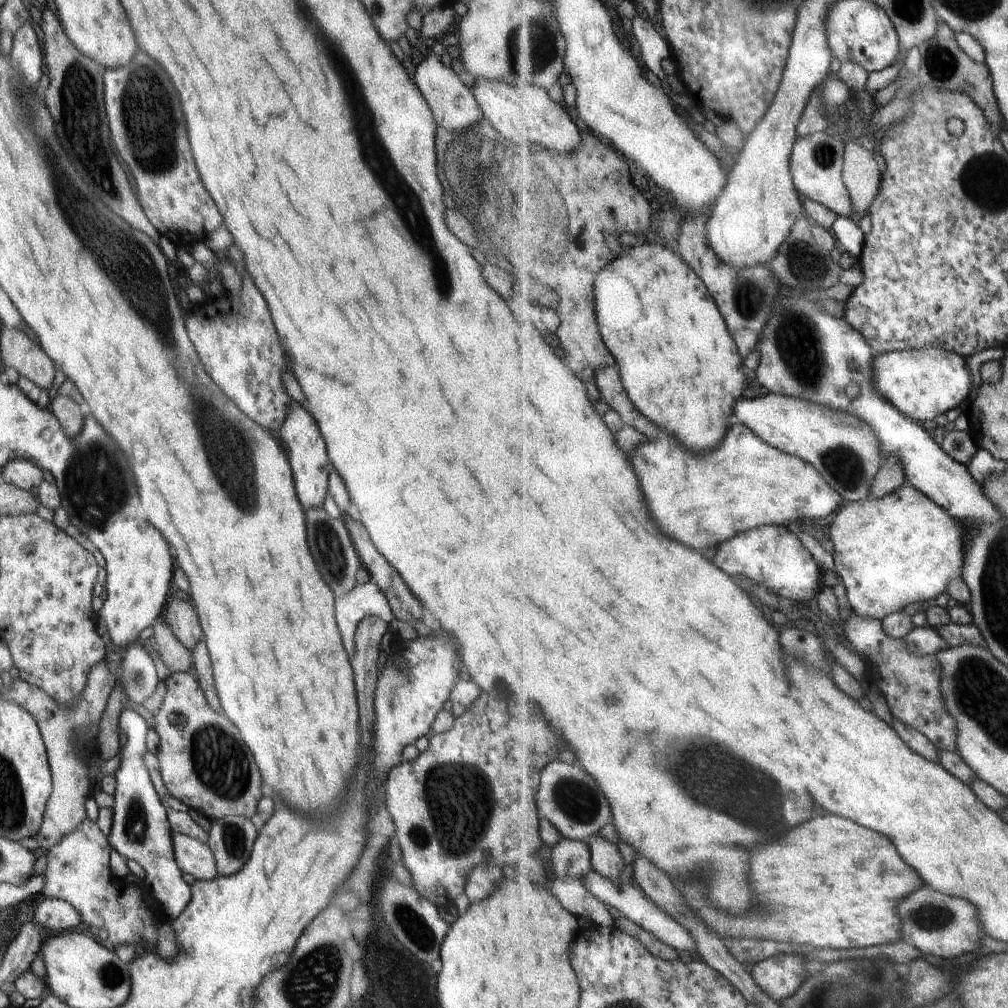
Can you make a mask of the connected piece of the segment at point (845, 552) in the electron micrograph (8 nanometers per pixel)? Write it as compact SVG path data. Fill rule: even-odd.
M906 482L900 490L884 498L871 498L859 502L848 502L835 518L833 526L834 528L831 528L829 536L835 545L834 556L836 572L839 573L847 587L847 596L853 607L852 610L856 611L856 614L864 616L864 618L876 618L876 620L883 622L887 617L903 611L904 608L910 606L910 604L921 603L924 605L927 600L936 600L940 594L950 592L952 582L954 582L956 578L962 578L964 574L967 573L968 540L970 540L972 530L968 530L968 524L966 522L962 522L958 516L951 514L944 506L940 506L940 504L936 502L934 498L930 498L926 492L923 492L920 488L916 488L916 486L908 482Z

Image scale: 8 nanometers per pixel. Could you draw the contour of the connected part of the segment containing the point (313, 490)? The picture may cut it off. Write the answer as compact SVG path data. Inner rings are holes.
M292 402L288 408L288 416L284 420L284 426L280 428L280 438L284 442L284 447L288 450L288 459L294 476L296 493L304 508L323 507L325 498L329 492L328 481L330 475L330 458L326 454L326 444L320 436L320 430L312 416L308 414L300 403Z

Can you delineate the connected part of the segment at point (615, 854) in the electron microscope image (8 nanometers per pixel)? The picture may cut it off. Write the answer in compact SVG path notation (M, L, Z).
M597 835L588 841L588 846L592 857L592 868L608 878L618 880L627 866L618 844Z

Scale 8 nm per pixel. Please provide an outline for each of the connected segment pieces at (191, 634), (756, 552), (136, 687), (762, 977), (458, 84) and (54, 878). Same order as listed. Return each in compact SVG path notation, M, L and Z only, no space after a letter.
M174 598L165 607L164 616L166 617L165 624L174 637L192 654L194 646L198 642L203 642L202 630L200 630L194 608L188 602Z
M762 526L760 529L738 534L732 541L724 542L718 547L716 564L728 574L742 574L752 578L776 596L785 597L790 601L813 604L814 598L824 589L822 577L825 569L821 568L820 561L816 562L812 552L788 526Z
M134 645L130 655L126 655L124 652L119 669L121 670L122 688L131 689L126 694L129 702L141 704L156 691L159 683L156 667L151 658L139 646Z
M777 953L751 968L756 982L777 1002L788 1000L806 982L800 974L806 974L804 958L798 955Z
M431 53L418 64L414 76L414 84L422 94L426 104L428 104L437 127L450 132L466 130L466 128L476 126L480 120L485 119L468 85L454 69L455 67L453 67L449 59L440 58Z
M86 818L78 828L66 834L58 844L44 853L47 860L44 886L41 894L46 899L68 902L82 918L82 925L108 932L110 943L120 946L139 946L147 949L152 944L156 950L158 924L155 925L159 907L146 892L149 885L126 884L111 873L108 866L110 842L96 822Z

